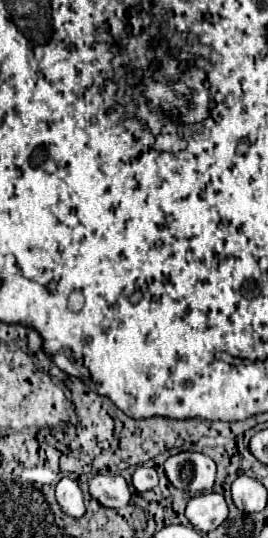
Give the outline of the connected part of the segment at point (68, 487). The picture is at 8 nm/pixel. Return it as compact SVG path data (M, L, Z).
M62 478L56 484L56 500L62 508L62 512L66 512L68 516L80 518L84 514L84 498L82 498L82 490L78 488L78 484L70 478Z

